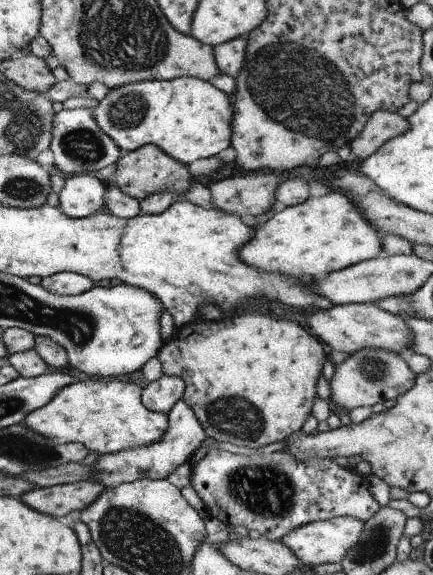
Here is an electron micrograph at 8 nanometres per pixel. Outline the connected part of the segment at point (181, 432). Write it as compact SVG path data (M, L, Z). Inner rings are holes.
M182 399L172 407L167 415L169 427L160 441L146 447L134 447L119 453L101 455L94 464L97 476L93 480L102 481L105 488L110 488L116 484L131 483L140 479L166 479L172 469L183 462L188 462L194 452L202 444L208 442L208 436L195 417L191 406L188 406Z

